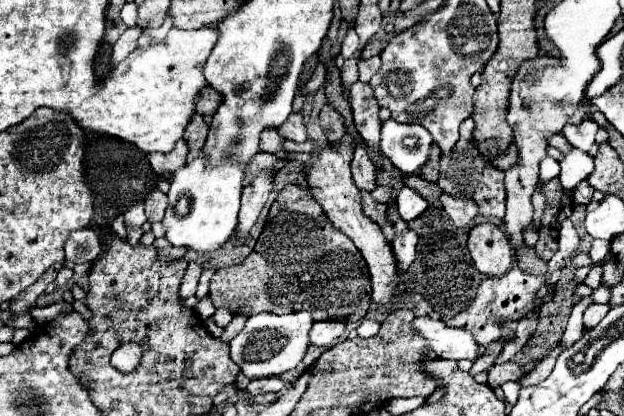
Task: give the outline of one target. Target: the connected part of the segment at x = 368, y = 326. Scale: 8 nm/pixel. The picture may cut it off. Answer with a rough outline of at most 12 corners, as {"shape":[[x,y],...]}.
{"shape":[[364,319],[358,325],[360,337],[372,337],[378,333],[380,323]]}

